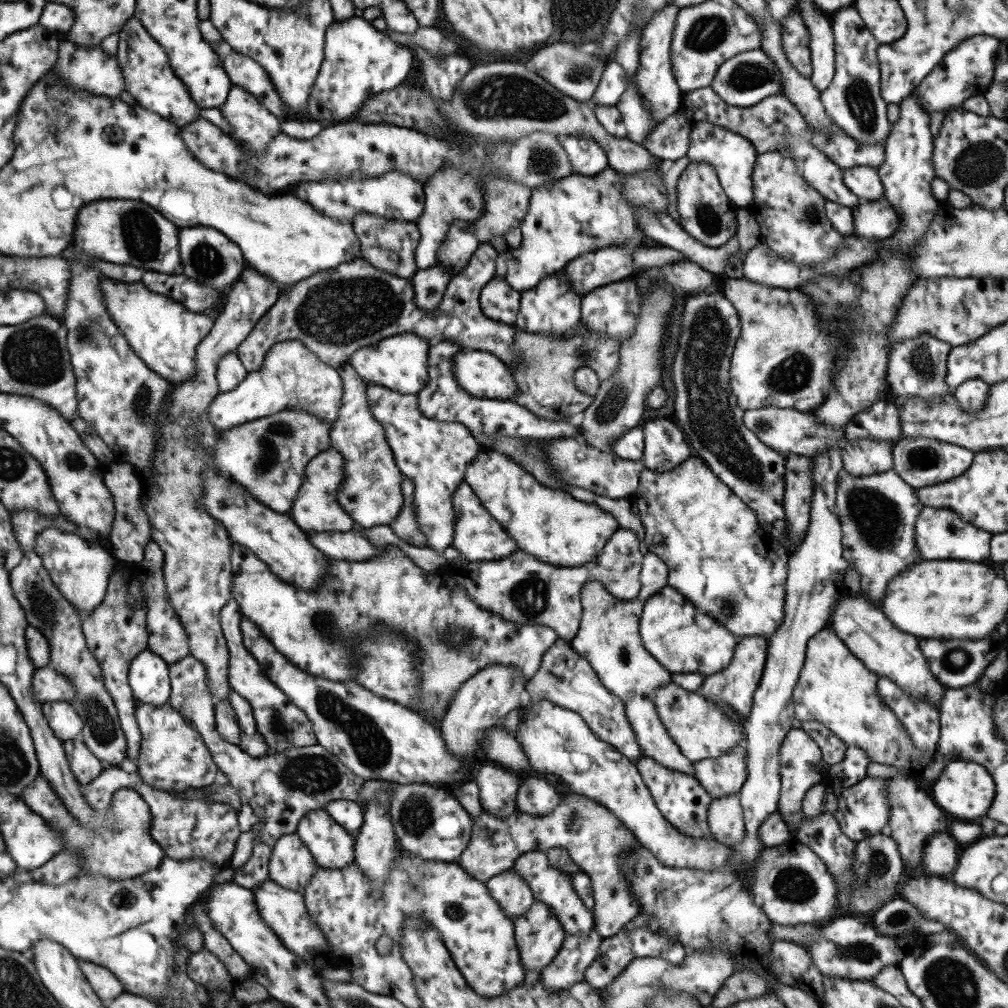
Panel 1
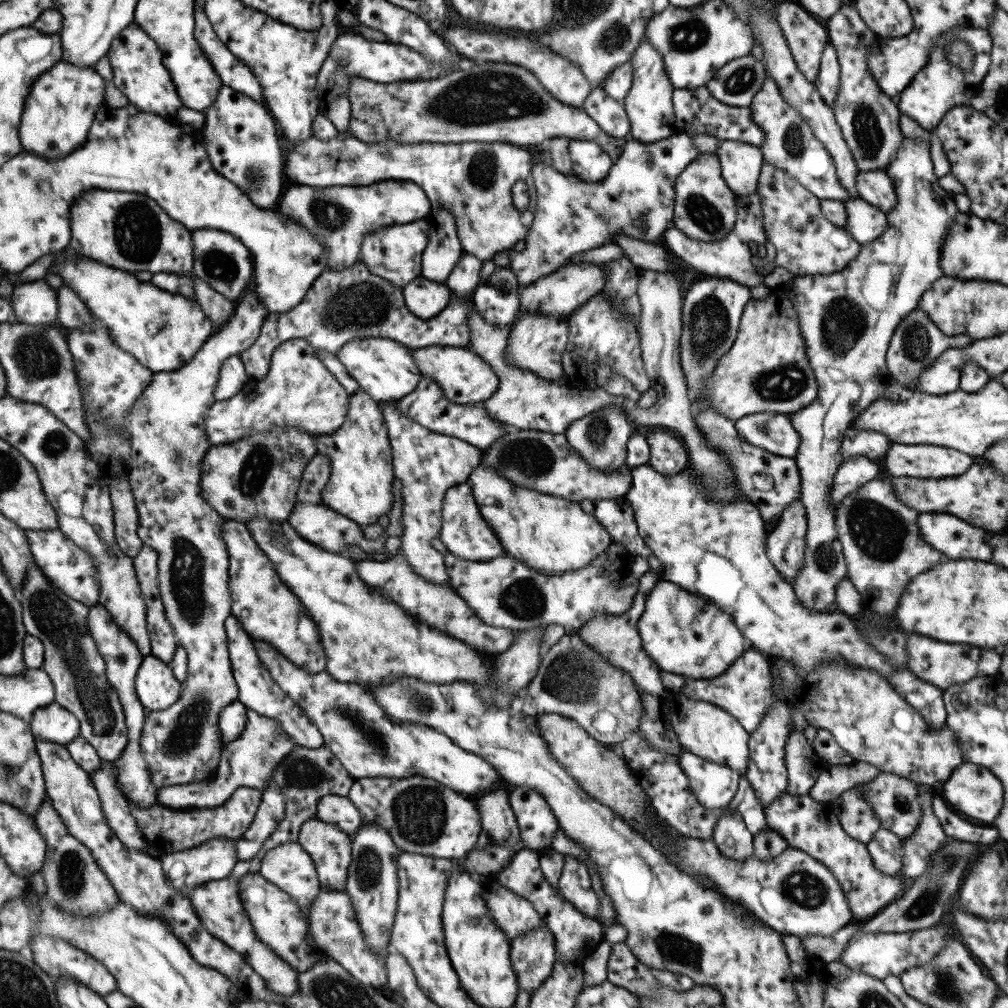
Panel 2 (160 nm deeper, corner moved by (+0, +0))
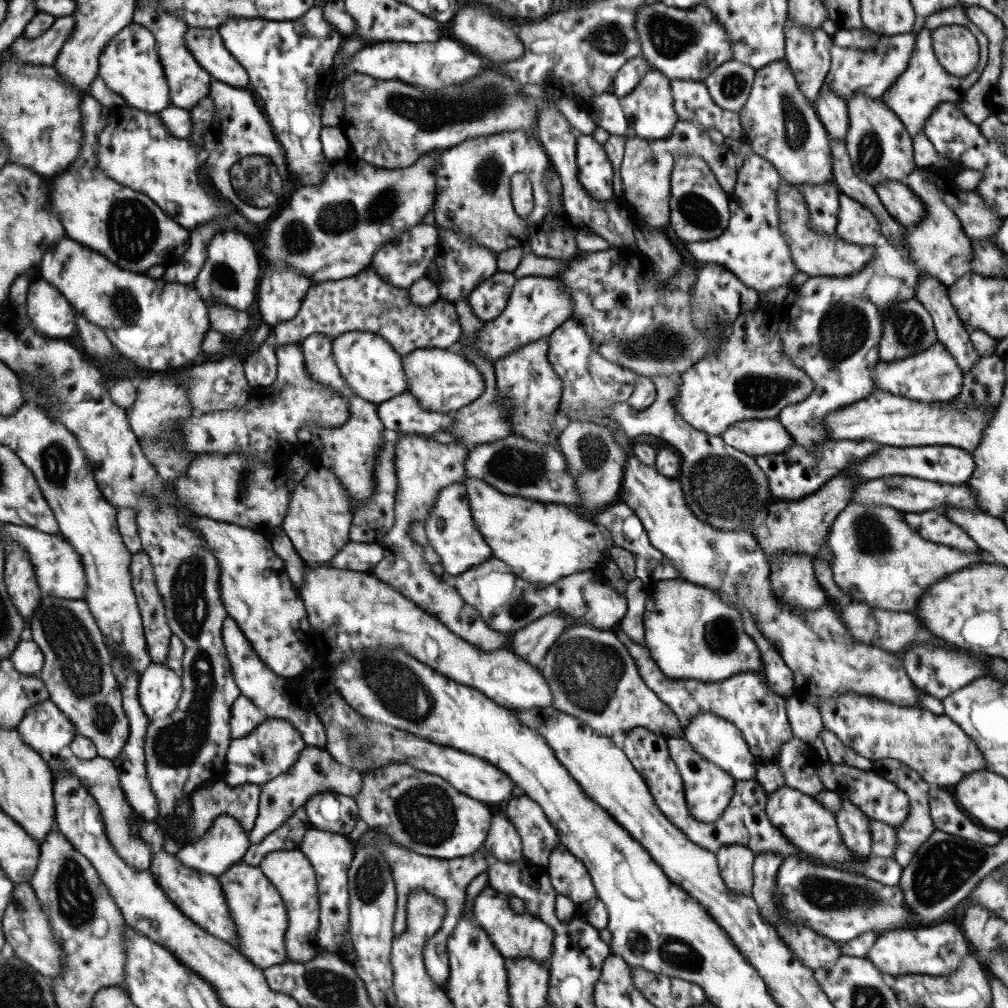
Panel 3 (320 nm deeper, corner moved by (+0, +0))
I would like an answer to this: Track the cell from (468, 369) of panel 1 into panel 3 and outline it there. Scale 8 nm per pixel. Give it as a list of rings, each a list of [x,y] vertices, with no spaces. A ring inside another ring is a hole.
[[[416,349],[401,357],[406,380],[406,392],[410,392],[423,410],[439,414],[459,410],[473,402],[484,389],[484,382],[476,367],[455,349]]]

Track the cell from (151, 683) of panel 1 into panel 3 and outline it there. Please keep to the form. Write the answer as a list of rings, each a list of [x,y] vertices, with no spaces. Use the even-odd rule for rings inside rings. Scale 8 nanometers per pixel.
[[[151,663],[137,677],[136,694],[145,717],[150,720],[171,715],[182,691],[180,675],[164,664]]]

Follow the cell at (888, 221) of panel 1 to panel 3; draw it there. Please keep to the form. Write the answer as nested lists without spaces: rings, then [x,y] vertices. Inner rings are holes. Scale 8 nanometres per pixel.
[[[838,193],[839,212],[834,234],[839,239],[856,246],[876,246],[880,244],[879,222],[871,211],[851,200],[843,193]]]

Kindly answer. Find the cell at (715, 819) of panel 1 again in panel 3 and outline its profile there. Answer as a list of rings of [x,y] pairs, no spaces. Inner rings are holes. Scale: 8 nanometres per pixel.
[[[730,844],[721,845],[714,853],[724,885],[735,894],[748,896],[752,889],[752,850]]]

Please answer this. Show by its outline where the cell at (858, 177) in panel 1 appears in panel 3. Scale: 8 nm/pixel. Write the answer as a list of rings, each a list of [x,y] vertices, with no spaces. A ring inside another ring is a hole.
[[[884,180],[874,184],[872,188],[887,214],[903,227],[919,225],[925,217],[923,203],[920,203],[920,198],[907,185]]]

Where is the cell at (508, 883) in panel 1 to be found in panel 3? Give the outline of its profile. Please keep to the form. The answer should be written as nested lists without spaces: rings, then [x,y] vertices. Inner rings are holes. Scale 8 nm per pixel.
[[[488,885],[483,887],[473,899],[472,918],[488,934],[491,944],[504,959],[532,958],[541,960],[541,963],[546,963],[547,966],[554,939],[553,931],[528,912],[515,914],[509,908],[508,898],[505,894],[493,890]]]

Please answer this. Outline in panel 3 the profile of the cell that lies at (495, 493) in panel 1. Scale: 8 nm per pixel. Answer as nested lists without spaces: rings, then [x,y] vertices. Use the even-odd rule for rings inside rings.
[[[465,478],[462,481],[467,493],[468,505],[472,519],[485,544],[491,549],[490,556],[504,562],[511,572],[526,580],[529,584],[553,584],[560,578],[577,574],[585,569],[594,569],[600,566],[605,557],[605,539],[597,526],[587,520],[581,520],[571,506],[549,504],[503,494],[495,488],[485,485],[478,478]]]

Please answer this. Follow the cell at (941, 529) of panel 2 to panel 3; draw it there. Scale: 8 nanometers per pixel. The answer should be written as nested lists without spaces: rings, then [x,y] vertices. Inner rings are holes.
[[[927,510],[927,512],[903,514],[903,520],[923,540],[937,545],[949,546],[949,548],[955,548],[961,550],[961,552],[979,549],[973,540],[967,536],[967,533],[950,520],[947,520],[940,510],[937,510],[937,512]]]

